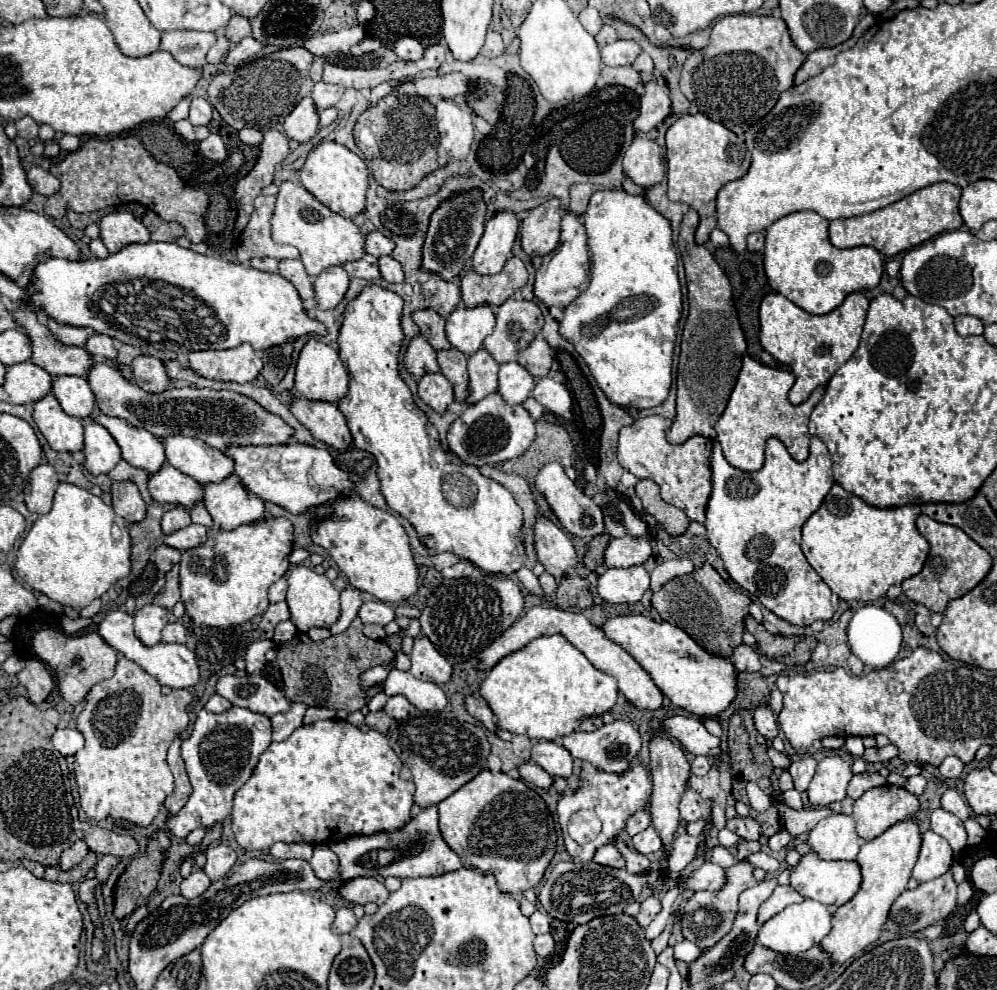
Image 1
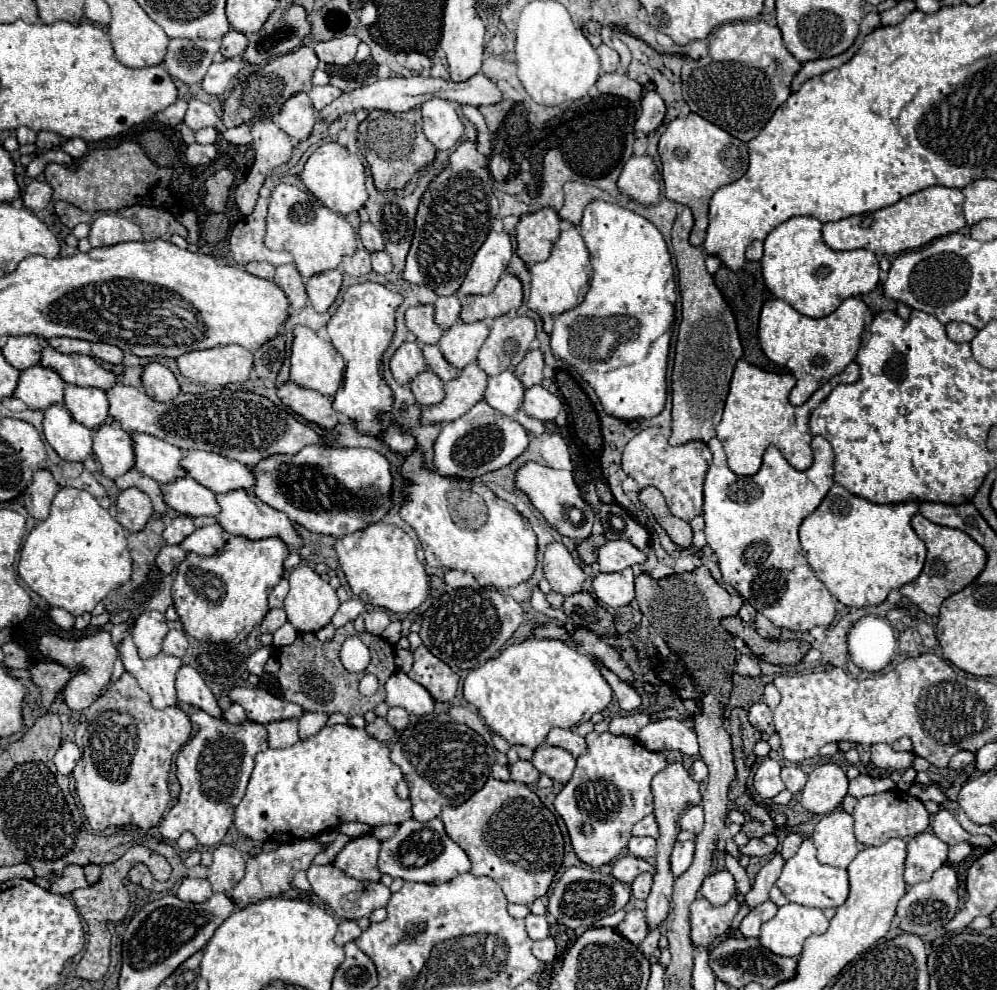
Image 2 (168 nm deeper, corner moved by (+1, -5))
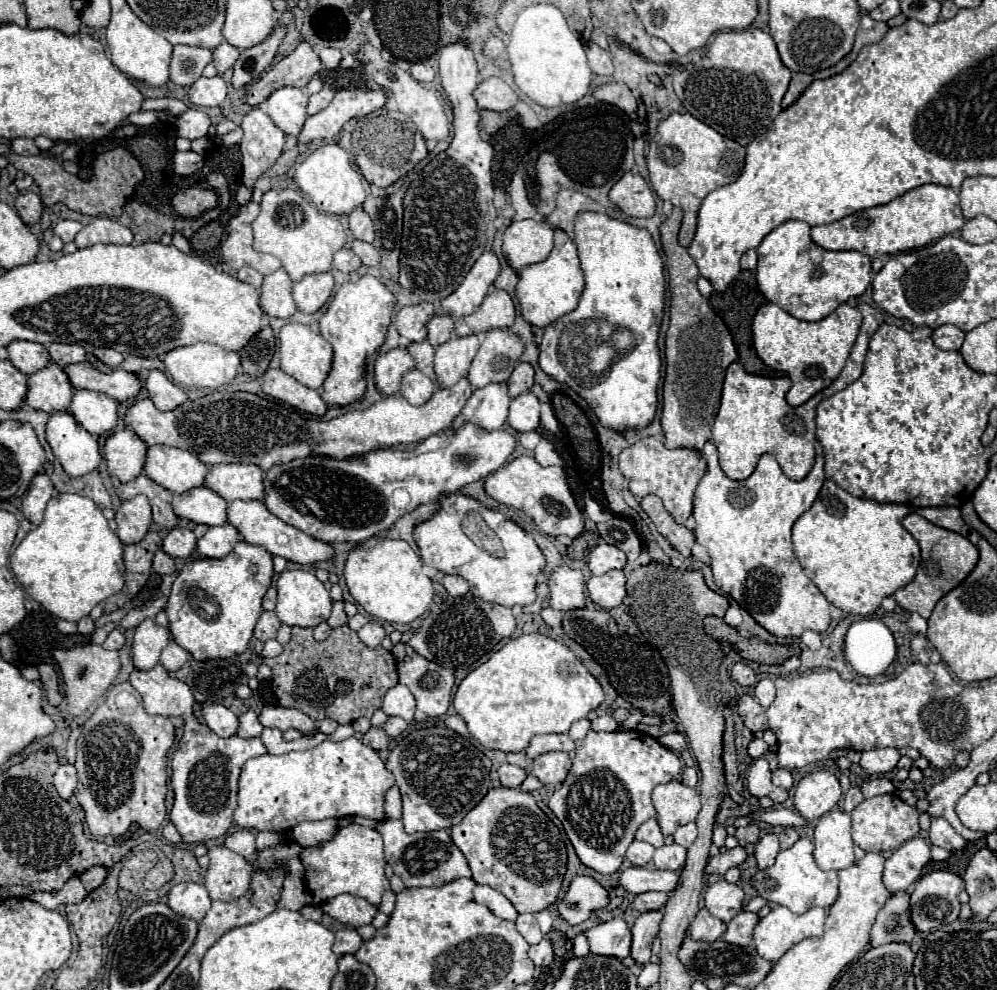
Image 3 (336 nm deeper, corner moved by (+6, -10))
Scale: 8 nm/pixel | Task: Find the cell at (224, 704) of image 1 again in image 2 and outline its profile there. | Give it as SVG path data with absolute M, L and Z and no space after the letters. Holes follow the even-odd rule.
M231 703L231 707L223 711L223 719L229 721L229 723L233 723L233 725L235 725L235 723L243 723L243 721L247 721L243 707L237 705L237 703Z

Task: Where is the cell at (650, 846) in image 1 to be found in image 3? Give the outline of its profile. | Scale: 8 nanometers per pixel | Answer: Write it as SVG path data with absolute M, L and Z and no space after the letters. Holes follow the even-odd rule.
M634 840L626 852L626 858L632 862L632 866L648 866L652 862L652 854L654 854L652 844Z

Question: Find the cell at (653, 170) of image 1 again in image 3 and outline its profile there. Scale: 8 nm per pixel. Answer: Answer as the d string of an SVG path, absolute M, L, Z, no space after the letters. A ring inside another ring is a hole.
M626 172L610 190L608 198L626 214L636 218L648 218L654 214L654 194L646 180L634 172Z

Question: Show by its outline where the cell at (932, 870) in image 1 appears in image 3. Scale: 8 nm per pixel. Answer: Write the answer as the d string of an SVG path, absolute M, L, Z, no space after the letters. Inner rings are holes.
M912 838L904 842L884 864L882 882L884 886L898 894L904 892L930 862L930 846L922 838Z

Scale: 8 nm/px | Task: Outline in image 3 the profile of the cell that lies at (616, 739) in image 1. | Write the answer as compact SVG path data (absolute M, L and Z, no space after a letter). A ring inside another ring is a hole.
M542 734L542 736L534 736L526 748L526 756L528 758L536 758L544 752L552 752L552 750L562 750L572 754L574 752L574 740L568 734Z

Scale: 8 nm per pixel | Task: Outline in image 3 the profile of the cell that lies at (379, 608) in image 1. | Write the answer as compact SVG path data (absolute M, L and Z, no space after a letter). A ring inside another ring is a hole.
M368 622L366 626L362 626L362 628L358 630L358 638L360 638L368 648L380 646L380 642L384 640L384 636L386 636L386 632L384 632L384 628L382 628L380 622Z

